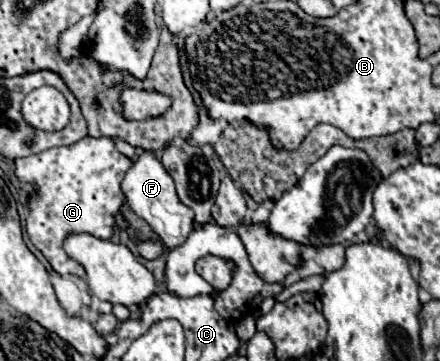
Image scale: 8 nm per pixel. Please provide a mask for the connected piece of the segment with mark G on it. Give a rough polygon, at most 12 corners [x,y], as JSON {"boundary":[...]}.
{"boundary":[[112,137],[16,159],[26,233],[60,275],[72,233],[112,237],[132,161]]}

